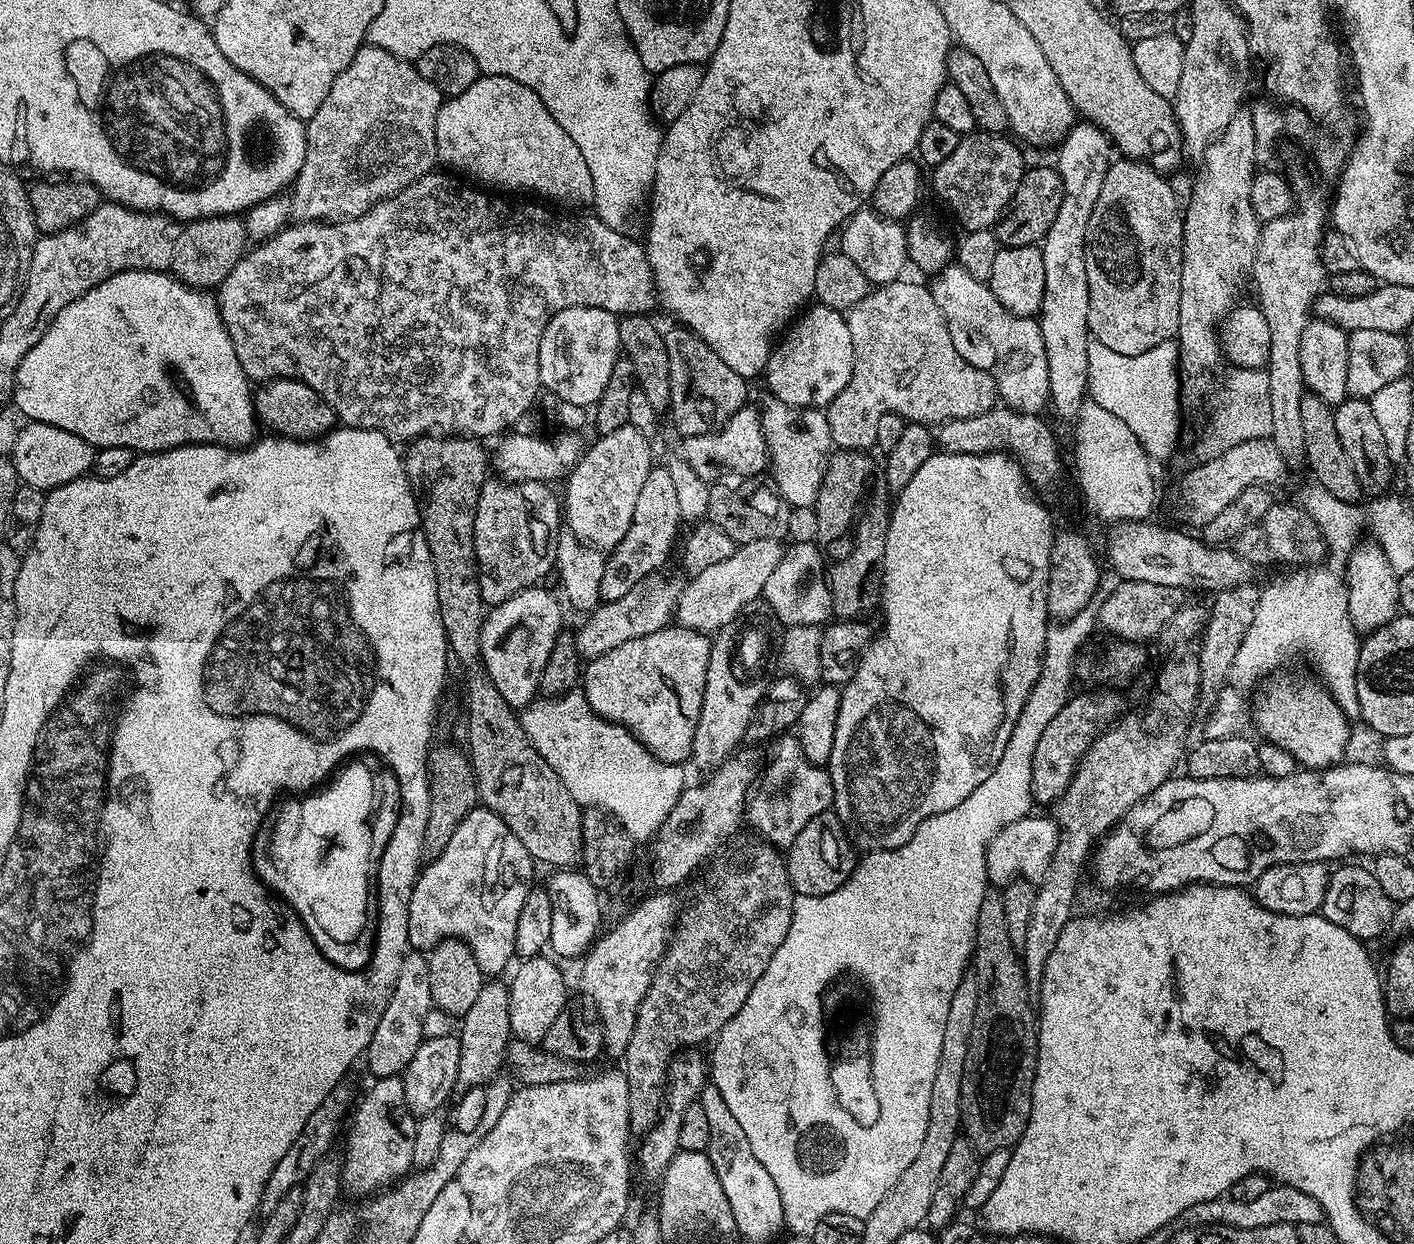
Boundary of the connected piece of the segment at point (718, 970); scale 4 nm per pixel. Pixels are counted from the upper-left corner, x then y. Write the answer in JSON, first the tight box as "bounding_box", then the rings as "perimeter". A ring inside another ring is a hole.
{"bounding_box":[622,846,795,1137],"perimeter":[[[762,846],[762,860],[756,868],[746,874],[734,874],[732,862],[714,865],[705,874],[700,893],[685,908],[683,905],[664,956],[652,973],[646,998],[638,1006],[634,1034],[622,1057],[622,1071],[628,1083],[628,1126],[633,1137],[643,1137],[660,1119],[668,1068],[677,1053],[700,1046],[696,1044],[707,1045],[742,1010],[746,998],[750,998],[750,990],[754,990],[754,982],[762,978],[766,966],[770,966],[770,958],[774,958],[774,950],[782,946],[790,930],[795,901],[785,857],[775,847]]]}

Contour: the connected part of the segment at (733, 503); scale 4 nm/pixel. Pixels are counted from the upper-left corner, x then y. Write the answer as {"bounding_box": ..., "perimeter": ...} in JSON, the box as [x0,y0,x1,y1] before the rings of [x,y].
{"bounding_box":[707,482,792,545],"perimeter":[[[720,482],[713,483],[710,487],[710,510],[707,519],[718,530],[726,530],[730,538],[737,545],[758,542],[762,539],[783,541],[788,532],[788,523],[792,520],[792,512],[783,495],[775,487],[755,488],[755,483],[740,482],[737,488],[723,488]]]}

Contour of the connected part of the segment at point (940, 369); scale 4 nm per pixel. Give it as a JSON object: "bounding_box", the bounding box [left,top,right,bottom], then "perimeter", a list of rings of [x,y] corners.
{"bounding_box":[827,278,997,450],"perimeter":[[[901,278],[892,284],[873,287],[862,302],[847,309],[847,321],[853,336],[853,374],[849,384],[827,406],[833,445],[840,450],[868,450],[876,443],[878,418],[893,412],[913,424],[939,426],[948,420],[970,418],[979,412],[997,407],[996,381],[993,373],[979,372],[968,360],[960,357],[952,341],[953,329],[948,319],[938,310],[931,287],[911,284]]]}

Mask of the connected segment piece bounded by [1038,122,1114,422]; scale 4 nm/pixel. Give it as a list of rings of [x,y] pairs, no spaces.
[[[1076,122],[1069,132],[1064,136],[1058,144],[1060,153],[1056,156],[1054,161],[1054,167],[1057,172],[1060,173],[1062,178],[1062,206],[1058,206],[1058,218],[1054,218],[1054,226],[1050,226],[1050,230],[1044,235],[1042,241],[1042,247],[1040,253],[1042,254],[1042,266],[1046,266],[1046,290],[1042,294],[1042,306],[1038,313],[1038,323],[1042,330],[1042,342],[1044,343],[1044,349],[1046,350],[1046,362],[1048,363],[1048,392],[1050,395],[1051,407],[1056,407],[1056,412],[1064,420],[1069,422],[1075,421],[1079,408],[1082,406],[1084,400],[1088,396],[1088,342],[1090,339],[1090,333],[1088,331],[1088,315],[1090,314],[1090,286],[1086,282],[1086,254],[1084,253],[1084,239],[1086,238],[1086,226],[1090,226],[1090,214],[1094,214],[1094,202],[1098,202],[1098,194],[1102,191],[1102,182],[1104,181],[1104,175],[1108,173],[1108,166],[1114,159],[1114,145],[1111,140],[1108,139],[1108,135],[1100,129],[1097,124],[1089,122]]]

